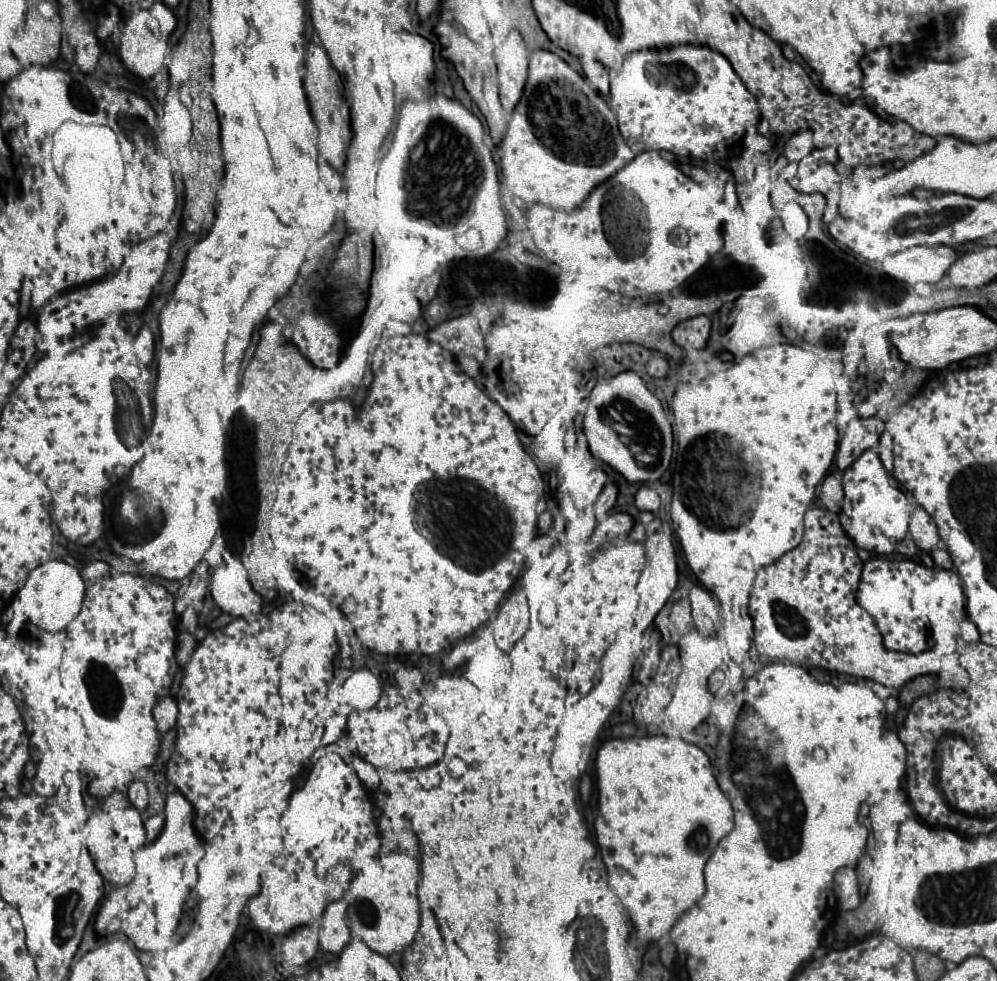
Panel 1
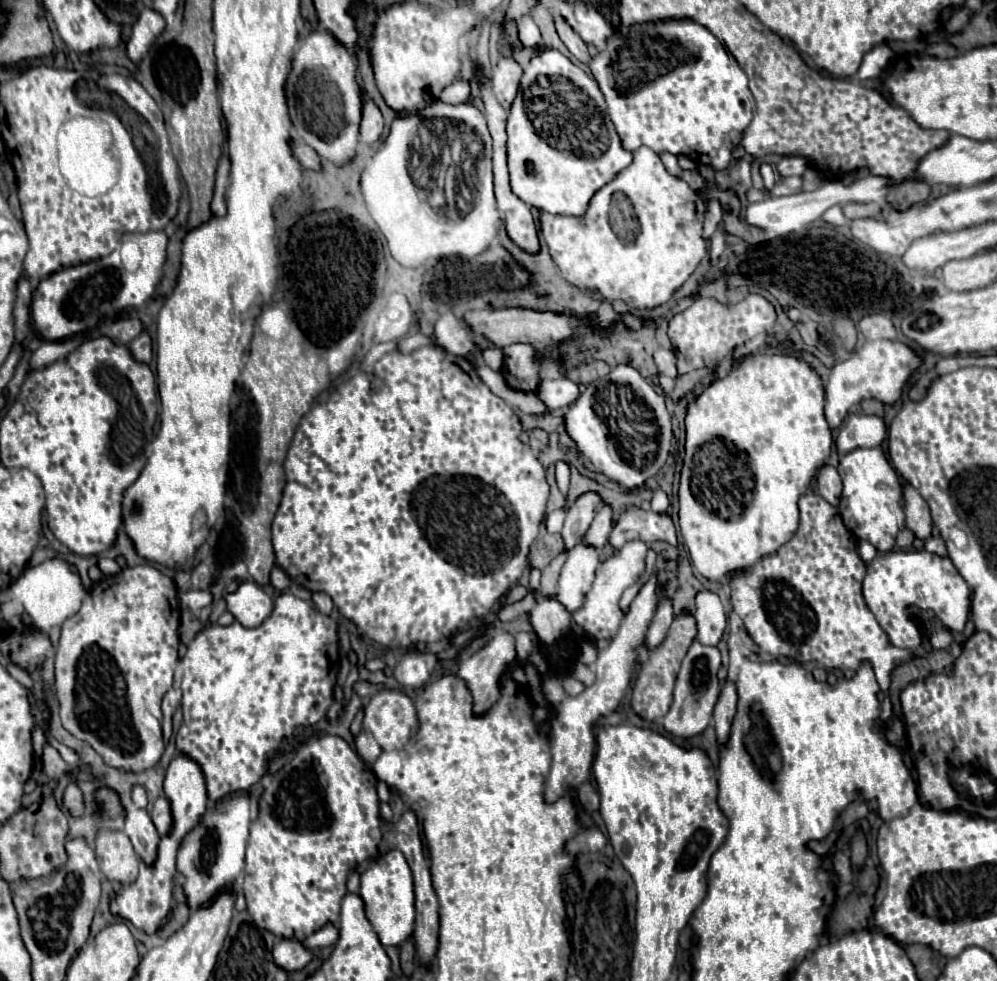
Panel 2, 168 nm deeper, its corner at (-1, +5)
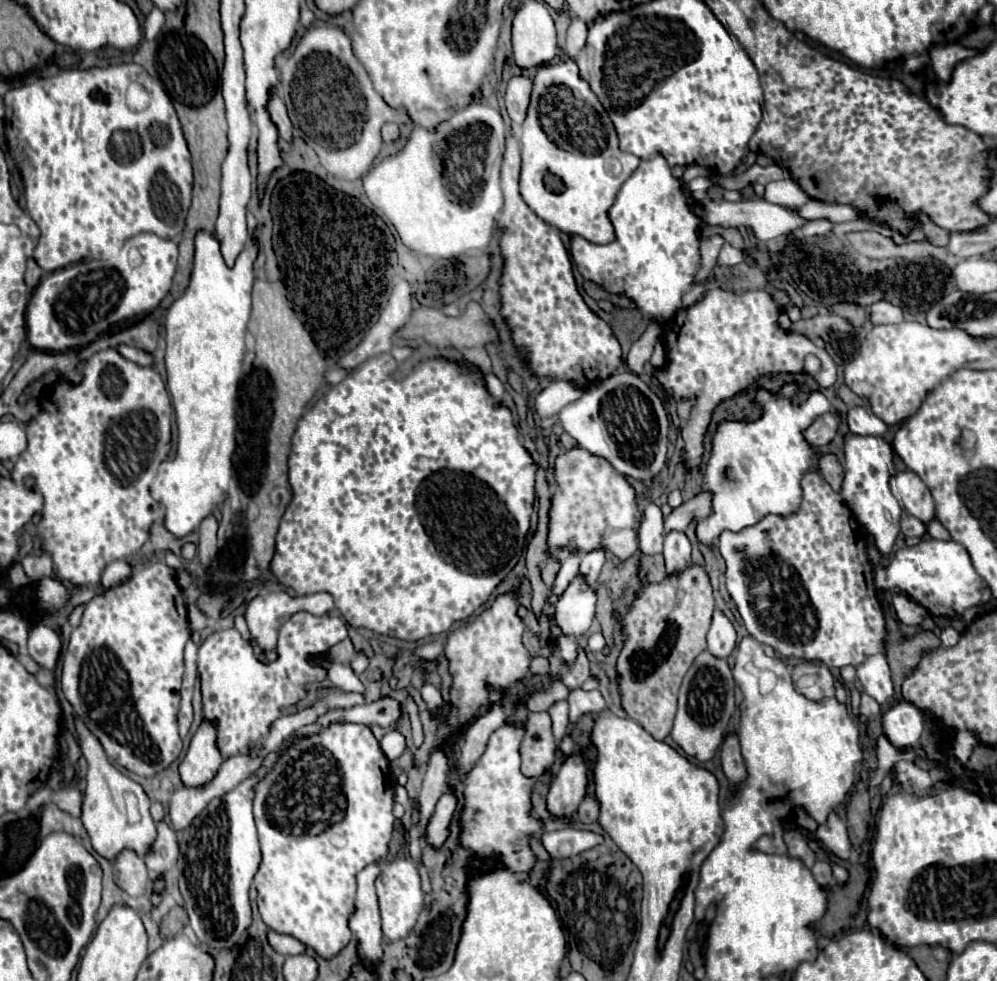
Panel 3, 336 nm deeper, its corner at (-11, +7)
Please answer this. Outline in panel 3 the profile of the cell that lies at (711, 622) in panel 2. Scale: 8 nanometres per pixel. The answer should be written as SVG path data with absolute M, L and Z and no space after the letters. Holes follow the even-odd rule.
M717 608L713 612L713 622L711 622L711 628L707 634L707 650L713 656L727 658L733 652L735 642L737 642L737 634L735 634L731 620Z

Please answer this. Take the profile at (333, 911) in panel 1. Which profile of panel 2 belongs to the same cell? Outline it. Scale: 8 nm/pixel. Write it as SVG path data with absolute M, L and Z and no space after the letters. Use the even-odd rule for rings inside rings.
M327 924L325 928L321 928L321 930L313 932L311 936L307 936L307 938L303 940L303 946L305 946L307 950L311 950L311 948L325 948L325 946L335 944L335 942L337 942L337 936L339 936L337 928L335 928L333 924Z

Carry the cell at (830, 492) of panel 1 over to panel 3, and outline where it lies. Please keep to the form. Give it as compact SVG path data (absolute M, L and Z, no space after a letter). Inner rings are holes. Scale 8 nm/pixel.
M825 454L819 458L819 470L823 474L823 478L829 482L829 486L839 492L841 490L841 480L843 480L843 466L839 464L839 460L833 454Z

